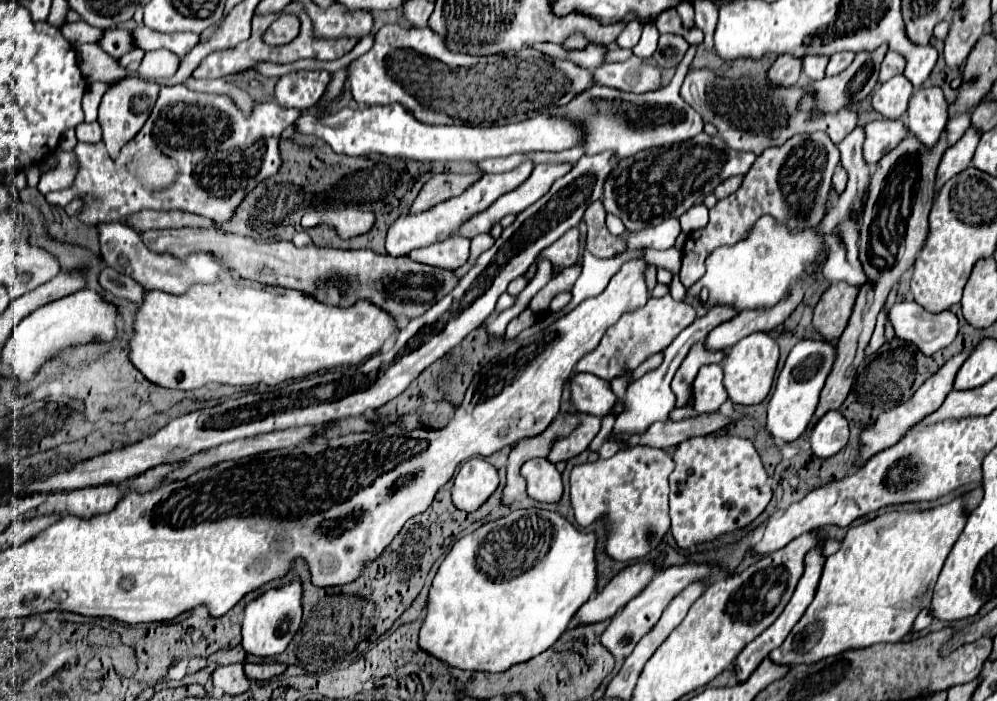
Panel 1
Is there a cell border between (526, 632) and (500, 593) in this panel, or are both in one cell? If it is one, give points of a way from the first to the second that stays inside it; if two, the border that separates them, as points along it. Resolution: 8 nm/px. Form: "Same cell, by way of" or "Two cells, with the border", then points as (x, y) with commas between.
Same cell, by way of (507, 616)

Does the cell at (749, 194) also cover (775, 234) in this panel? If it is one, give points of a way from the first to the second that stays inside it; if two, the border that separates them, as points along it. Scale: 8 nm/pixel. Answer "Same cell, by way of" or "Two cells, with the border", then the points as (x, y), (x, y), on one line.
Two cells, with the border (745, 238), (763, 216), (774, 218), (777, 224), (785, 225), (785, 228), (788, 228), (790, 233), (796, 234), (803, 232), (803, 230)

